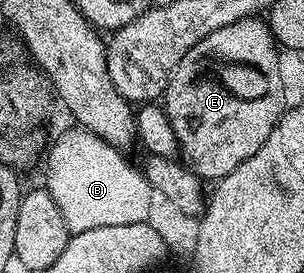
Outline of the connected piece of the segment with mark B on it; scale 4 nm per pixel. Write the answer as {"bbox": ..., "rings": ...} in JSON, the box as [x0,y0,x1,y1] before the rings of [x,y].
{"bbox":[45,127,151,234],"rings":[[[82,127],[67,129],[55,141],[51,154],[47,157],[47,181],[45,188],[51,192],[57,207],[61,207],[61,215],[65,215],[65,223],[72,234],[84,233],[93,227],[117,227],[125,223],[141,223],[150,218],[151,184],[143,176],[142,168],[130,165],[124,154],[105,143],[96,133]]]}

